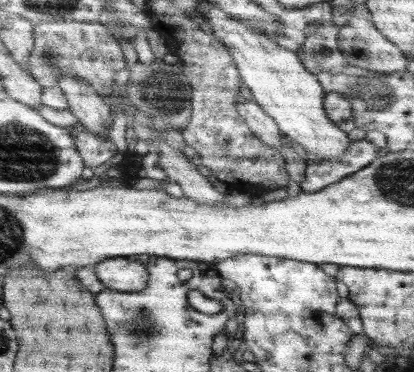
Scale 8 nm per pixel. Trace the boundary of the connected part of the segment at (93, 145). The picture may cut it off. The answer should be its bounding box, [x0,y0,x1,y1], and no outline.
[71,129,117,170]

